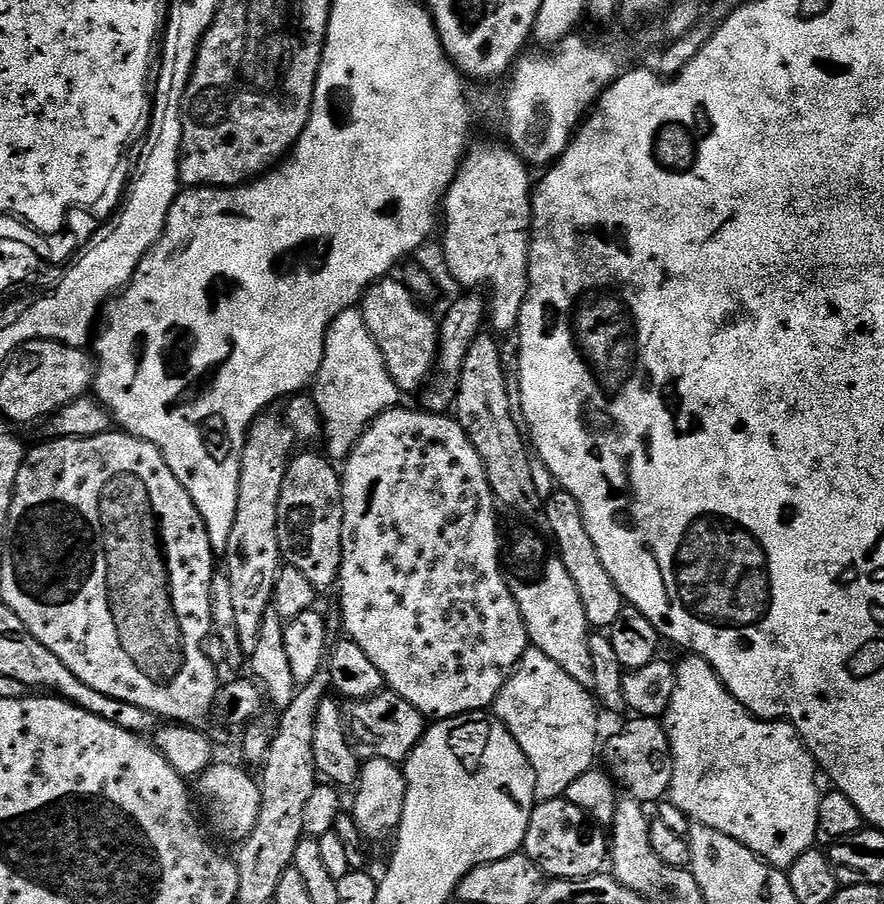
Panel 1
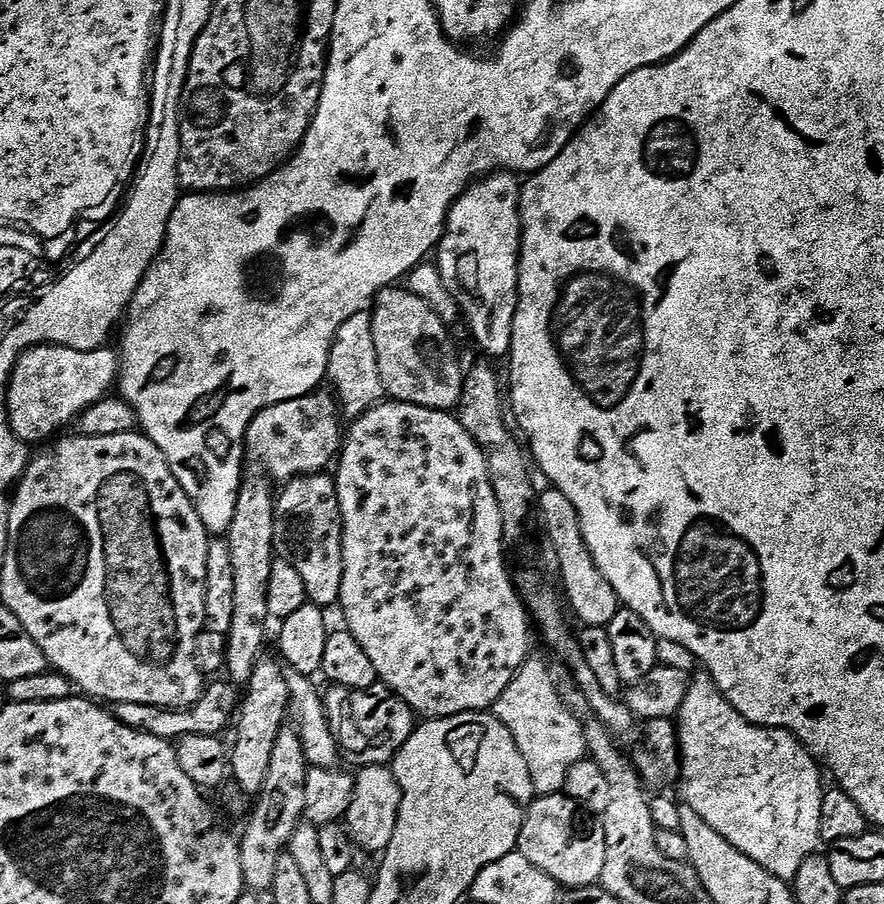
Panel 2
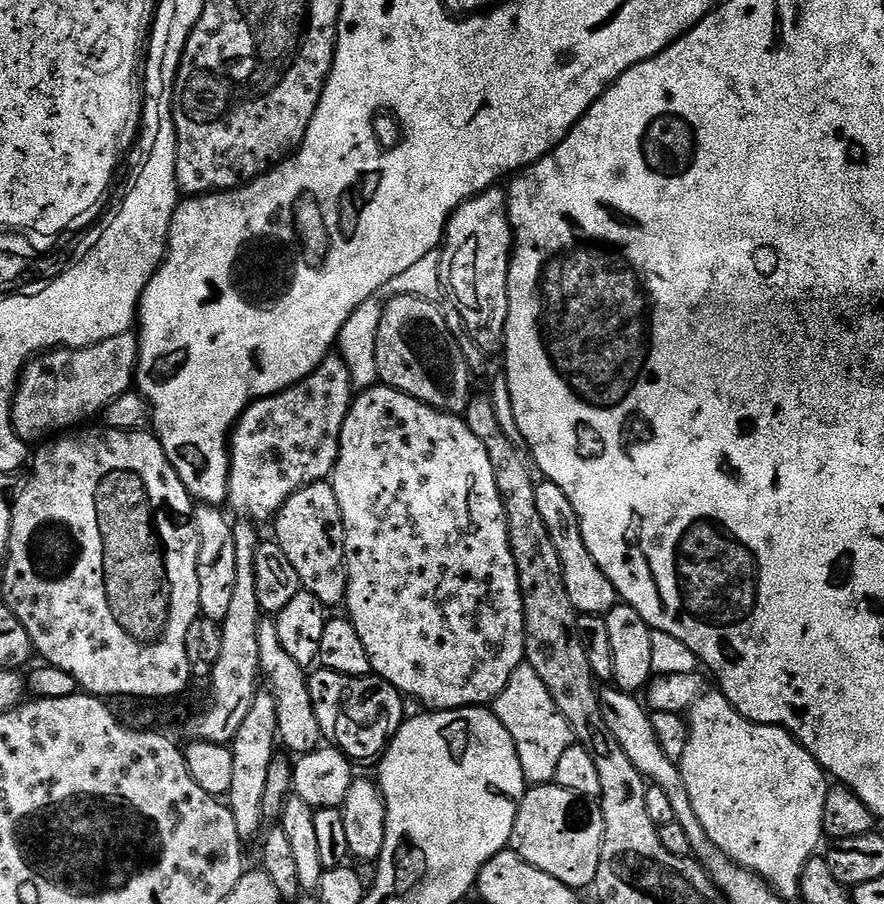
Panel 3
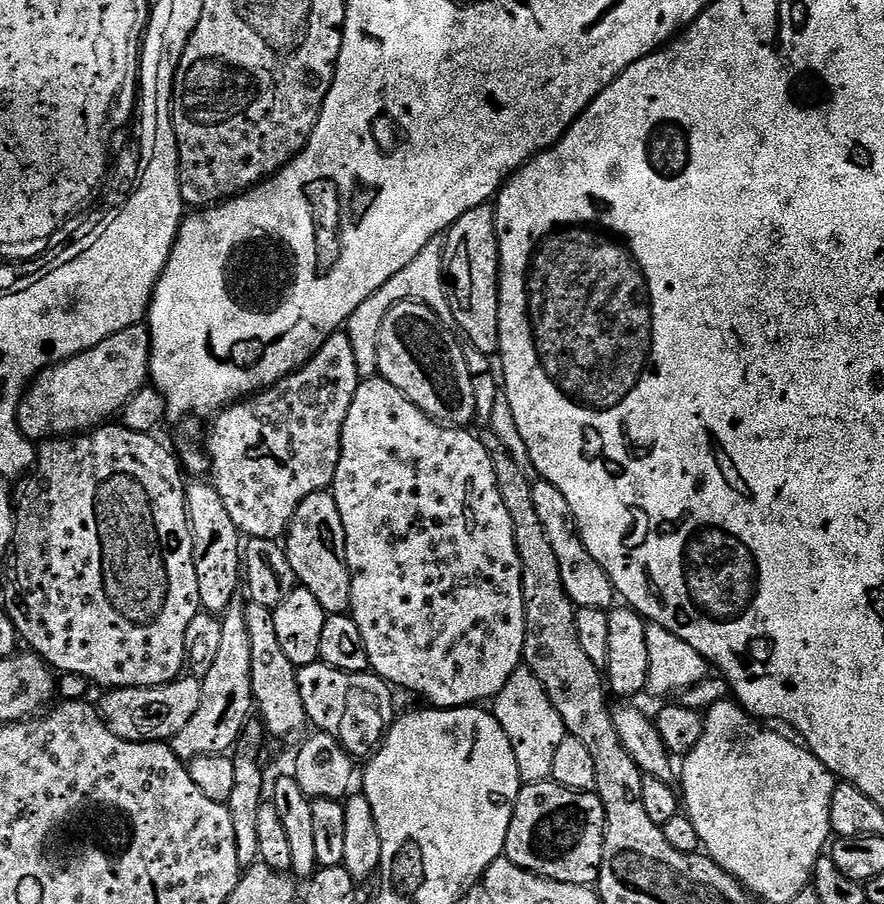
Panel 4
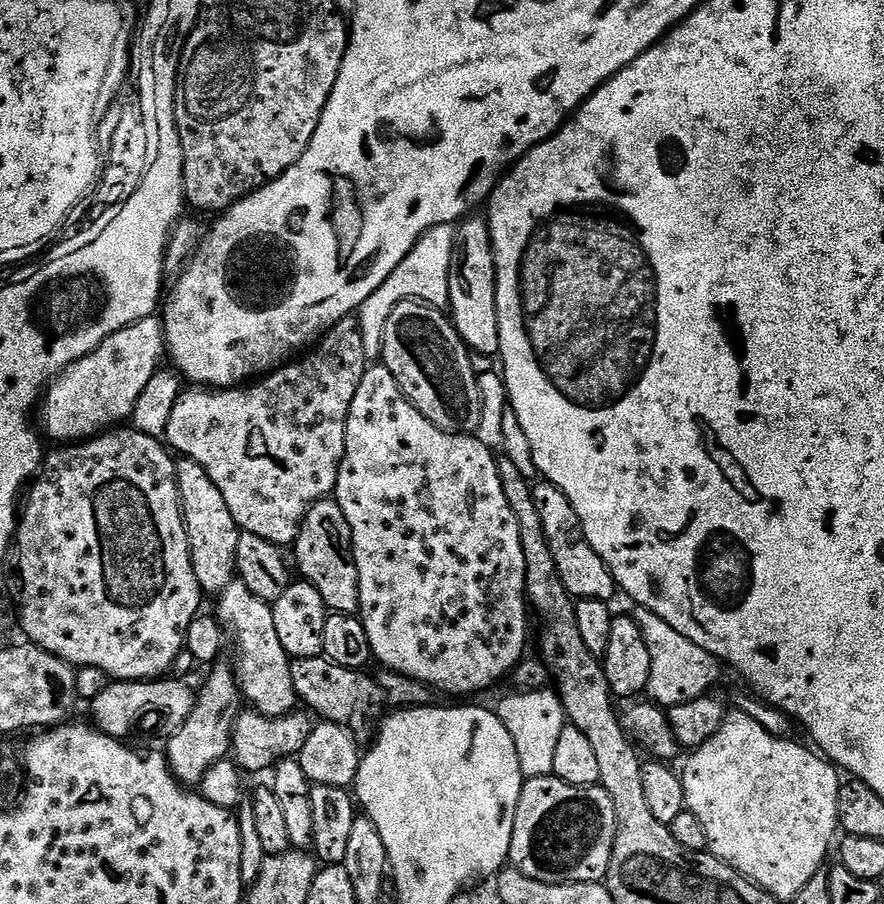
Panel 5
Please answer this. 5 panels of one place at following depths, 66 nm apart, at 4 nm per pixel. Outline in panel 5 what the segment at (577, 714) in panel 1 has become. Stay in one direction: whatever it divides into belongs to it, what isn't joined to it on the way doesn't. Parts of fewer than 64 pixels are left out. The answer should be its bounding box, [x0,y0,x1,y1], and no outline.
[495,686,566,778]

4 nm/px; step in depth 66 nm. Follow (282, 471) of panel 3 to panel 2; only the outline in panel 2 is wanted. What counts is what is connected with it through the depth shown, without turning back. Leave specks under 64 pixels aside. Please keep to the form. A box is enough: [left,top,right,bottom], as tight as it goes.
[247,390,342,482]

